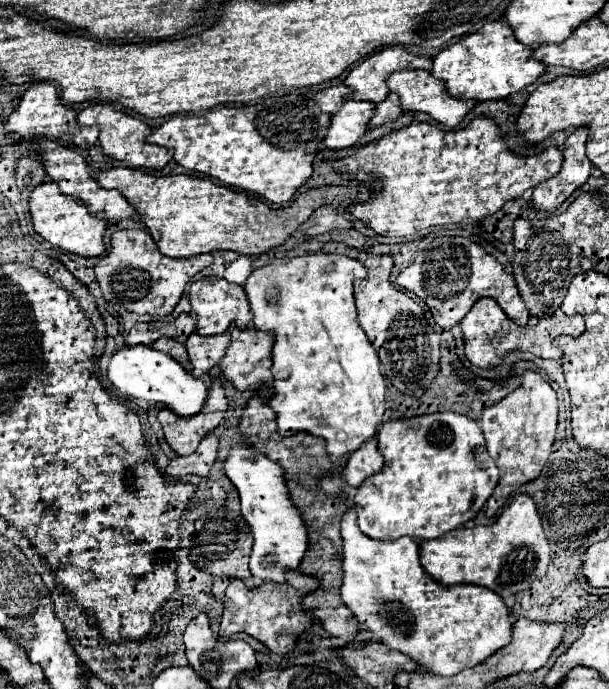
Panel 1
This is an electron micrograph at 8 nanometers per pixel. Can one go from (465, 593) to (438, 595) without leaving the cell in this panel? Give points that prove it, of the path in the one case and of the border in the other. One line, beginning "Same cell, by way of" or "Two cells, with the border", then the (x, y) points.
Same cell, by way of (464, 592)

